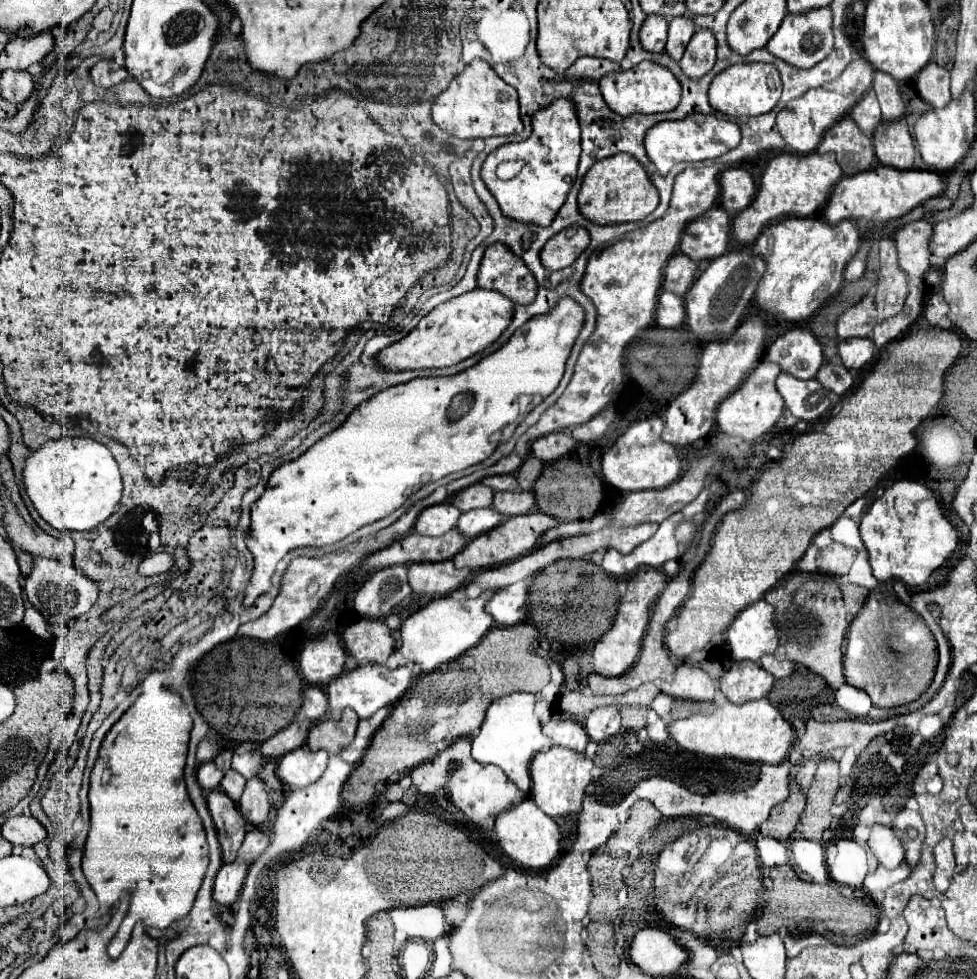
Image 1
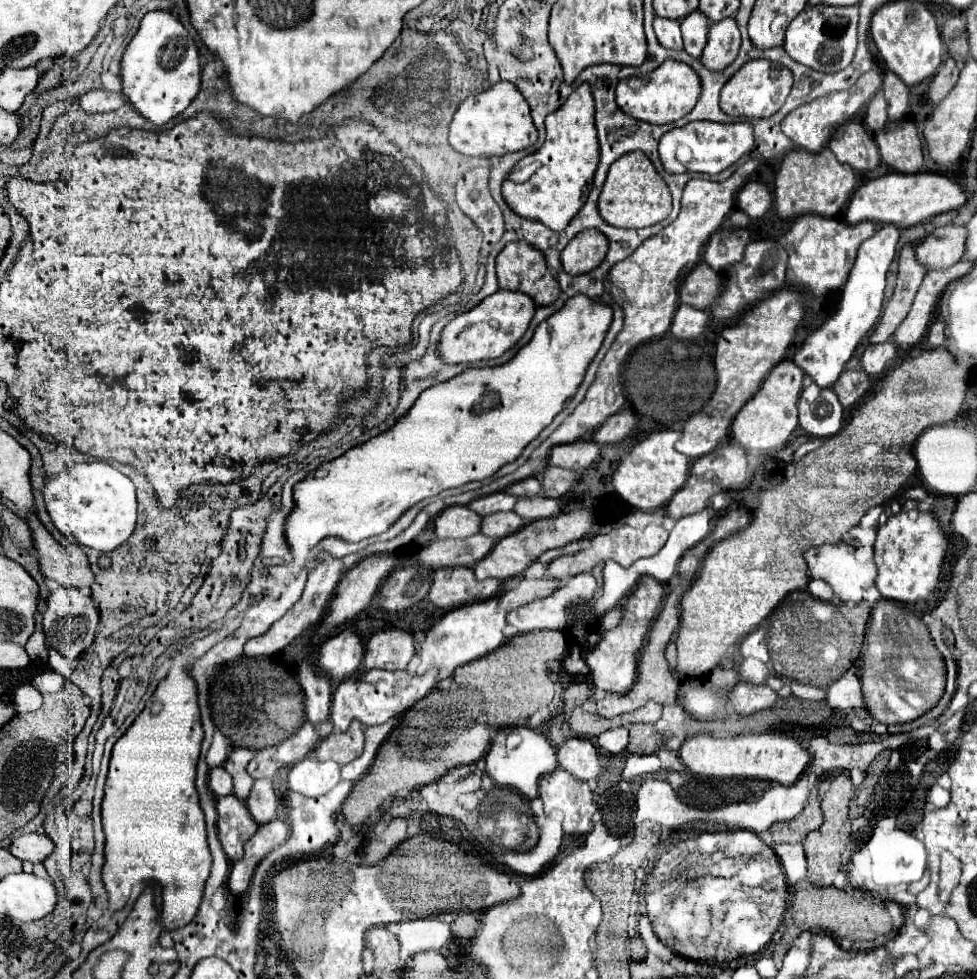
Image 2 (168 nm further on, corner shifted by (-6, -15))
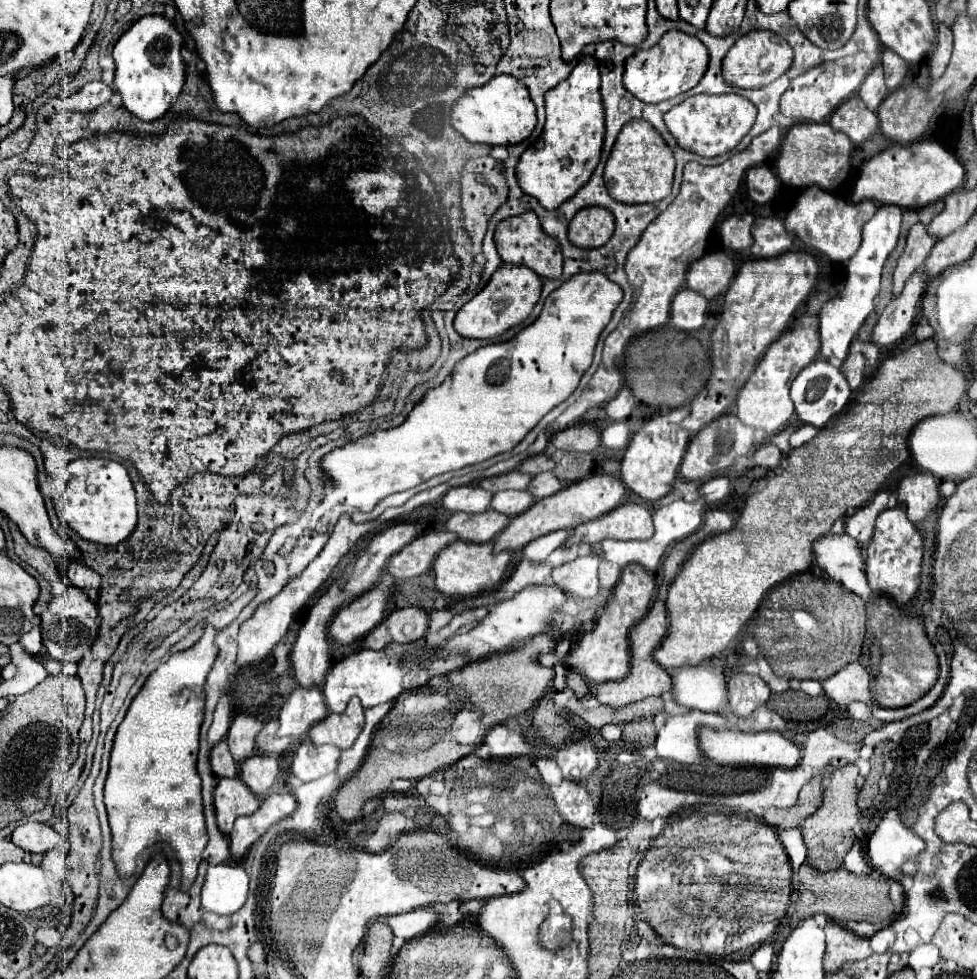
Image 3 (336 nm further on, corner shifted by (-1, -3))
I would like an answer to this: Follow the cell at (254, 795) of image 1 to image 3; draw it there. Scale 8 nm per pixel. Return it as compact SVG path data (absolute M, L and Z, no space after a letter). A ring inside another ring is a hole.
M255 754L241 764L241 780L255 792L257 796L265 796L279 774L279 762L273 756Z

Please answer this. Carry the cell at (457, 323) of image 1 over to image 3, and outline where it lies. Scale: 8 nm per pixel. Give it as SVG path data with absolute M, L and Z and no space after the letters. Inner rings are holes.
M501 264L491 276L487 286L471 298L455 316L455 330L467 338L495 338L505 330L521 324L533 310L541 296L541 278L525 268L513 264Z

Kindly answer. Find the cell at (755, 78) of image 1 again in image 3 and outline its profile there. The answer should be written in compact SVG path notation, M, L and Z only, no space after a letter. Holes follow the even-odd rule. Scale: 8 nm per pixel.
M751 30L749 34L741 36L727 52L723 60L723 78L725 82L737 88L763 88L765 84L771 84L781 74L785 74L791 62L793 62L793 50L781 36L769 30Z

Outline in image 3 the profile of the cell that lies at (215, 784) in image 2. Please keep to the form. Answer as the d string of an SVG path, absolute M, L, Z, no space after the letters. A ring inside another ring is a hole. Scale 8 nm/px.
M225 740L221 744L215 744L211 750L211 768L215 772L215 776L219 778L235 778L239 774L239 764L233 760L229 746L225 744Z

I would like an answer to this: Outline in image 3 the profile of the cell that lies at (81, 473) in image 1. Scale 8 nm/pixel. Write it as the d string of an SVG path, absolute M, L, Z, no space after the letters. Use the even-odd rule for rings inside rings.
M77 458L67 466L69 480L61 494L53 496L59 520L89 542L117 546L127 540L137 526L135 490L125 466L111 458Z

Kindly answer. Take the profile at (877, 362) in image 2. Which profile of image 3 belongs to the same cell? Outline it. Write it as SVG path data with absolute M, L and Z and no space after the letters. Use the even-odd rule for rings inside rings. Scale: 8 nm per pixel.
M917 270L903 286L901 294L897 294L891 304L879 316L879 322L873 330L873 342L879 346L893 344L909 334L915 316L917 316L917 302L925 290L925 272Z

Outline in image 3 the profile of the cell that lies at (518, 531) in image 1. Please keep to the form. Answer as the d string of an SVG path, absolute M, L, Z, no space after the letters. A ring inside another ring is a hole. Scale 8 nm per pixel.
M591 474L591 476L583 478L581 482L569 484L567 488L559 490L553 496L537 500L531 508L527 508L523 514L513 518L509 522L509 526L495 538L495 552L521 550L523 546L527 546L531 540L535 540L539 536L545 536L549 532L555 532L555 530L561 530L561 528L575 528L583 522L595 520L595 518L611 512L613 508L617 508L623 502L625 494L627 494L627 488L625 488L625 484L621 482L619 476Z

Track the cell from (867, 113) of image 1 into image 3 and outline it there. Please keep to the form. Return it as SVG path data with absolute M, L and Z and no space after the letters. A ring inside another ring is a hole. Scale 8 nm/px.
M877 64L873 68L873 72L867 76L867 80L861 84L859 88L859 96L863 98L863 102L867 104L867 108L877 110L879 104L885 100L885 96L889 94L885 80L883 80L883 68L881 64Z

